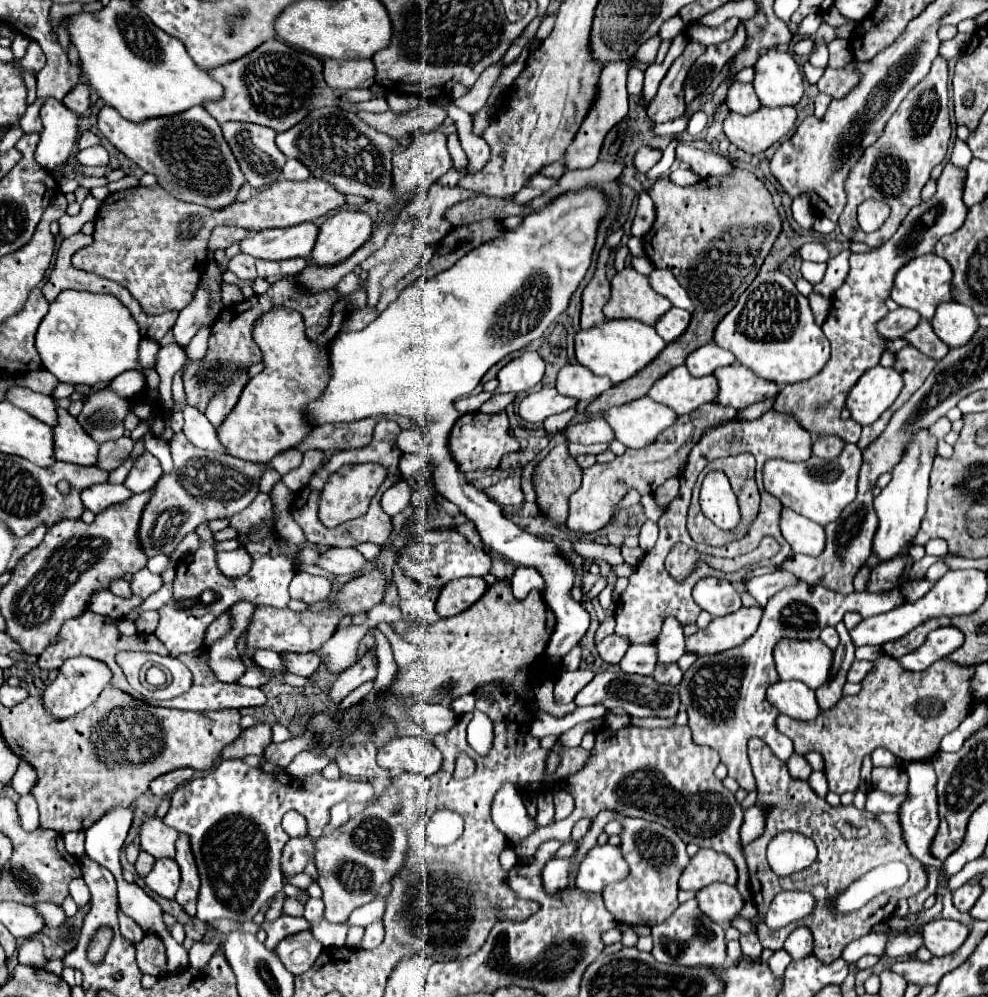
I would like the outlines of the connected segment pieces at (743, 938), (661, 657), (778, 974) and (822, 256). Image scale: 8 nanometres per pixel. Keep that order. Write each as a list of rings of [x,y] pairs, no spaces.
[[[750,931],[746,935],[740,935],[740,945],[742,945],[742,953],[750,959],[758,959],[762,953],[762,945],[756,937],[756,931]]]
[[[668,619],[664,623],[662,635],[658,637],[656,645],[658,645],[658,661],[660,663],[678,661],[678,657],[682,657],[686,653],[684,635],[682,635],[682,629],[676,625],[676,621]]]
[[[784,949],[774,951],[774,955],[770,957],[768,965],[770,965],[770,971],[774,973],[774,977],[776,977],[776,979],[782,979],[784,969],[790,965],[790,961],[792,961],[792,957],[790,957],[790,955],[788,955]]]
[[[812,243],[812,247],[802,247],[798,255],[802,259],[814,261],[814,263],[826,263],[828,261],[828,251],[826,251],[826,247],[822,247],[822,243]]]

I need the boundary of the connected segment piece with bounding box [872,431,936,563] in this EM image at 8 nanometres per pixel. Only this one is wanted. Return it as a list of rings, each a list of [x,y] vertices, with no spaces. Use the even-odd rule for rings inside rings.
[[[920,431],[914,437],[914,443],[906,449],[902,463],[892,471],[892,481],[882,489],[882,493],[874,499],[874,509],[880,517],[878,531],[874,535],[872,553],[880,563],[896,559],[902,551],[912,545],[920,529],[920,521],[926,513],[926,497],[928,497],[928,475],[932,469],[932,461],[936,455],[936,439],[930,437],[928,431]]]

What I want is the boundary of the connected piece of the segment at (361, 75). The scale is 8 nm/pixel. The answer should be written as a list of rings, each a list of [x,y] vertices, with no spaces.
[[[326,59],[324,61],[324,81],[332,89],[368,89],[374,85],[374,63],[364,61],[344,61]]]

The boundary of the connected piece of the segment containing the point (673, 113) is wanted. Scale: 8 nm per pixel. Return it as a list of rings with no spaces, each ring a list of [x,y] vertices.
[[[688,41],[684,53],[672,63],[666,77],[660,81],[658,93],[650,99],[646,107],[646,117],[652,123],[664,123],[680,117],[686,111],[684,103],[684,79],[694,65],[694,61],[706,51],[706,45]]]

